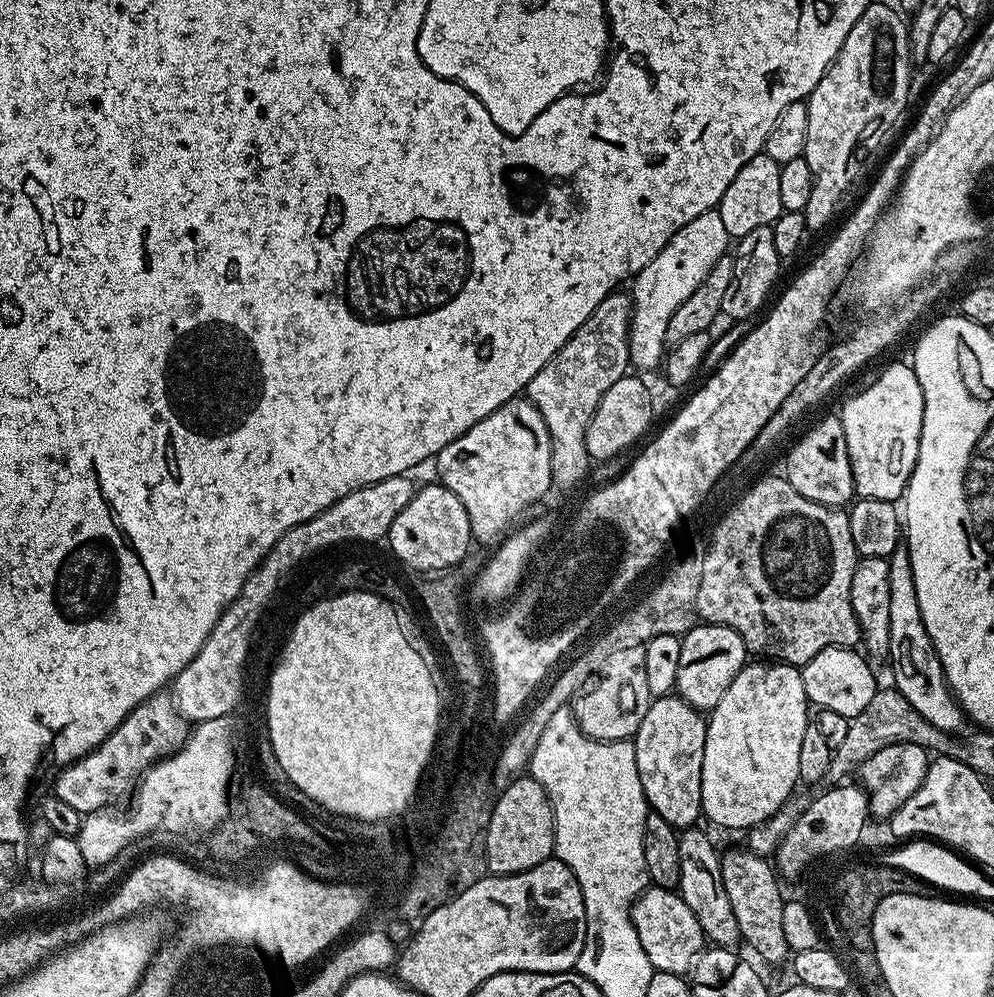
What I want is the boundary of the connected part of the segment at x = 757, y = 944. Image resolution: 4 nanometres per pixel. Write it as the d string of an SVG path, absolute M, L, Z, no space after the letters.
M747 850L725 851L720 857L720 865L722 886L726 890L726 898L730 898L730 910L734 910L741 941L745 945L748 943L766 963L780 964L784 959L785 963L790 956L786 933L782 931L782 910L786 896L780 893L781 881L775 867L757 852Z

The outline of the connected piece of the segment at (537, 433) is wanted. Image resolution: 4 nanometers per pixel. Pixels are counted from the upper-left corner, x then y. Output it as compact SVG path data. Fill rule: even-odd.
M526 398L506 402L482 422L470 426L466 434L454 438L436 455L435 464L439 483L458 494L458 502L466 506L466 518L470 518L472 539L477 545L500 544L513 527L512 519L553 487L550 434L542 414Z

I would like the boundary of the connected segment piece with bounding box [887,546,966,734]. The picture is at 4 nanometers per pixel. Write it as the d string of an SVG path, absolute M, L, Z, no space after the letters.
M899 546L887 557L890 566L890 646L887 659L892 660L892 680L897 692L930 722L930 726L936 726L938 730L949 734L959 733L959 728L966 724L966 712L958 701L952 697L948 689L948 680L944 677L946 665L940 661L940 655L936 652L936 643L930 638L926 626L922 622L922 610L918 606L918 590L914 586L914 570L910 566L910 554L907 547Z

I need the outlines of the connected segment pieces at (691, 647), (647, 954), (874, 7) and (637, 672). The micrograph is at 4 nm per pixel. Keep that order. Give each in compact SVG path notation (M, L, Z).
M697 622L685 632L680 645L682 655L678 658L678 678L675 691L681 700L701 710L711 710L718 706L722 694L734 682L736 675L743 670L750 653L744 647L742 638L730 626Z
M645 887L632 904L632 921L638 942L642 942L644 958L652 963L655 971L679 976L693 971L694 961L706 947L706 937L702 926L698 926L698 918L694 918L694 910L686 906L679 891Z
M873 2L854 22L826 74L806 98L810 127L806 129L803 157L812 175L810 198L803 210L808 230L824 228L831 222L840 199L860 172L860 163L875 150L884 132L899 122L912 88L912 67L905 17Z
M643 647L614 650L595 669L593 675L578 690L570 702L570 711L581 733L595 740L628 742L633 739L646 718L646 710L653 699L646 686L646 654Z

